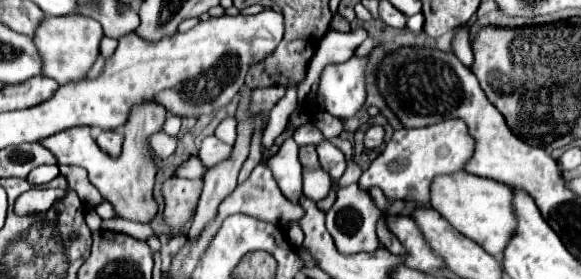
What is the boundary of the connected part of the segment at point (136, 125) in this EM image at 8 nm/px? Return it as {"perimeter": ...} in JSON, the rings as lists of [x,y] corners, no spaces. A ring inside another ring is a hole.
{"perimeter":[[[143,102],[131,110],[129,122],[125,124],[125,142],[123,150],[117,158],[111,158],[107,152],[103,152],[89,126],[79,126],[71,130],[63,130],[59,134],[53,134],[51,138],[41,140],[41,144],[55,154],[57,164],[71,164],[71,166],[81,166],[89,172],[89,182],[111,202],[121,218],[135,220],[147,224],[155,214],[157,214],[157,204],[153,200],[153,184],[155,184],[155,174],[157,174],[157,162],[153,160],[153,148],[149,144],[149,136],[155,132],[161,132],[165,122],[165,110],[163,106],[155,102]]]}

